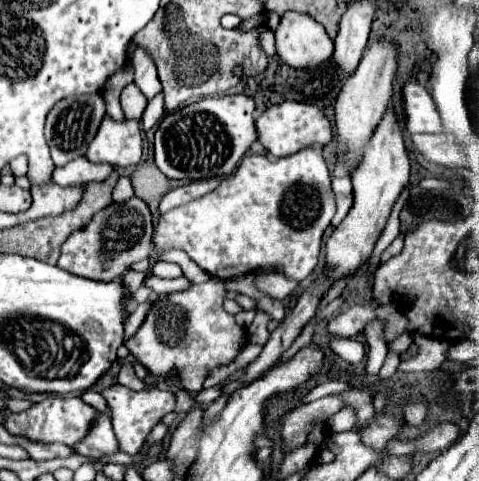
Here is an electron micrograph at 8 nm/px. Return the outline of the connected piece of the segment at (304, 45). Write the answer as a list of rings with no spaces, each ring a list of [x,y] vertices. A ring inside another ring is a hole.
[[[283,13],[275,31],[277,55],[295,69],[317,67],[333,55],[325,27],[305,13]]]

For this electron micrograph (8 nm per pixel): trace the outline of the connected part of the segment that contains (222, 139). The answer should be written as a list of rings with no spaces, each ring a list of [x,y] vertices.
[[[241,93],[241,95],[205,97],[201,101],[185,105],[179,111],[167,113],[155,133],[155,163],[157,163],[157,167],[171,179],[187,179],[187,181],[231,175],[237,169],[239,161],[243,159],[245,151],[257,139],[253,111],[255,111],[255,101],[249,95]]]

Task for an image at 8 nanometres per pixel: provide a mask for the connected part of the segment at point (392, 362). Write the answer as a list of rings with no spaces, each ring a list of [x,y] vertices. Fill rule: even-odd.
[[[387,343],[388,352],[384,361],[382,368],[380,369],[378,376],[381,380],[391,377],[397,370],[401,360],[399,355],[393,353],[390,349],[390,343]]]

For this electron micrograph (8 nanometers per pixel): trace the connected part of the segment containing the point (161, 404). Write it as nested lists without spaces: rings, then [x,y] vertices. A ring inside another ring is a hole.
[[[113,385],[105,391],[101,391],[101,395],[107,399],[107,403],[111,407],[111,423],[115,421],[115,437],[119,439],[119,449],[129,455],[135,455],[143,449],[151,429],[167,413],[171,413],[177,403],[173,391],[165,391],[165,389],[157,389],[157,387],[147,387],[143,391],[131,391],[123,385]]]

